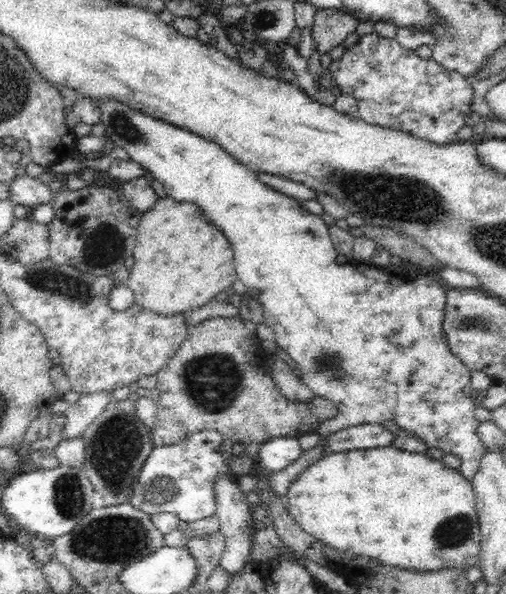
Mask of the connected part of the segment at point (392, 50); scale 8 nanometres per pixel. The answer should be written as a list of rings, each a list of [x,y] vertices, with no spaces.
[[[373,32],[362,35],[357,42],[326,69],[332,73],[341,92],[353,96],[358,102],[356,116],[368,124],[393,127],[400,132],[419,136],[434,144],[448,144],[458,140],[457,132],[464,126],[464,118],[472,112],[472,83],[474,78],[462,77],[448,71],[432,58],[420,58],[415,50],[402,47],[394,38],[384,38]]]

